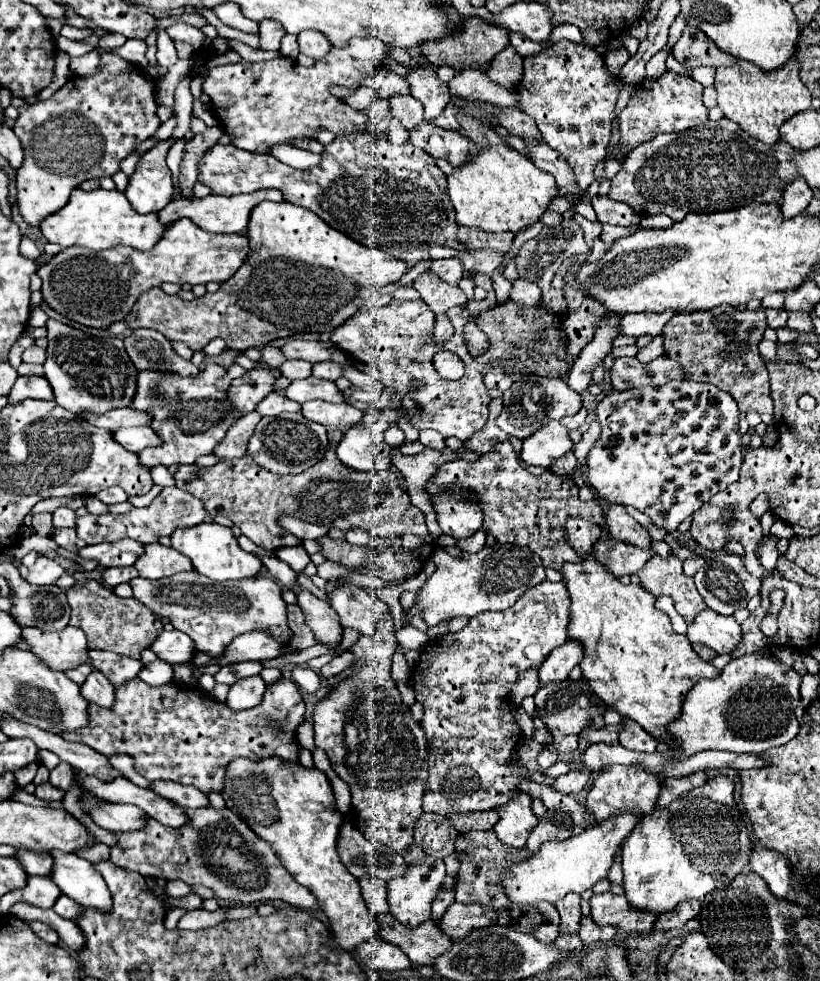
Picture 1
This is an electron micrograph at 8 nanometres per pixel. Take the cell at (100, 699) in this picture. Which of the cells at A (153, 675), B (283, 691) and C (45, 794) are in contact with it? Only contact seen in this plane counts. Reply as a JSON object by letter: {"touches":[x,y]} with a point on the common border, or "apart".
{"A":"apart","B":{"touches":[105,707]},"C":"apart"}

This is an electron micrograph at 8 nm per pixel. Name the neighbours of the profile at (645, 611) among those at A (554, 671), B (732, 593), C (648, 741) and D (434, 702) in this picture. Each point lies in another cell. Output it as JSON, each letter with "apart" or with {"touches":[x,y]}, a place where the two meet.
{"A":{"touches":[581,648]},"B":"apart","C":{"touches":[642,727]},"D":{"touches":[568,608]}}

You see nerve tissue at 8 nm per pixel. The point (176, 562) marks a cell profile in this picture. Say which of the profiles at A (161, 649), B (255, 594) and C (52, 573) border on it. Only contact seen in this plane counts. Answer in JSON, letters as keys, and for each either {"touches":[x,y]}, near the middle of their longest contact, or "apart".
{"A":"apart","B":{"touches":[164,577]},"C":"apart"}

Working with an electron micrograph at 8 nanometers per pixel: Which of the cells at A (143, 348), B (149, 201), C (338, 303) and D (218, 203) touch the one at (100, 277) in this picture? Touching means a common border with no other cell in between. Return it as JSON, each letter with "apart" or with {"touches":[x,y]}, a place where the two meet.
{"A":"apart","B":"apart","C":{"touches":[242,262]},"D":{"touches":[204,228]}}

